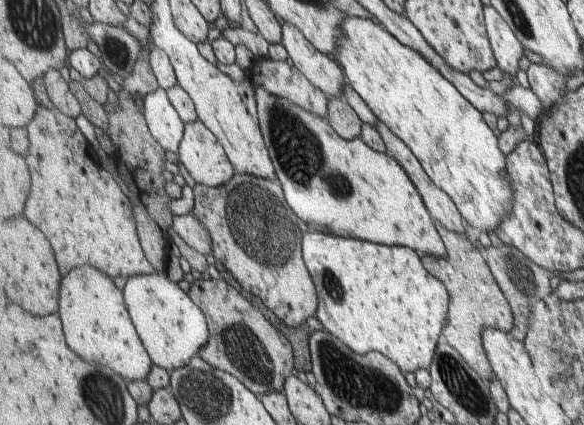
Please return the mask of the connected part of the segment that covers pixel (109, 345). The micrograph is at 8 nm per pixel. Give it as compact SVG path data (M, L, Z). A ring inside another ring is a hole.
M90 266L72 270L62 280L60 318L70 348L86 362L100 362L106 366L108 360L108 366L128 382L147 380L154 362L127 309L121 282Z

